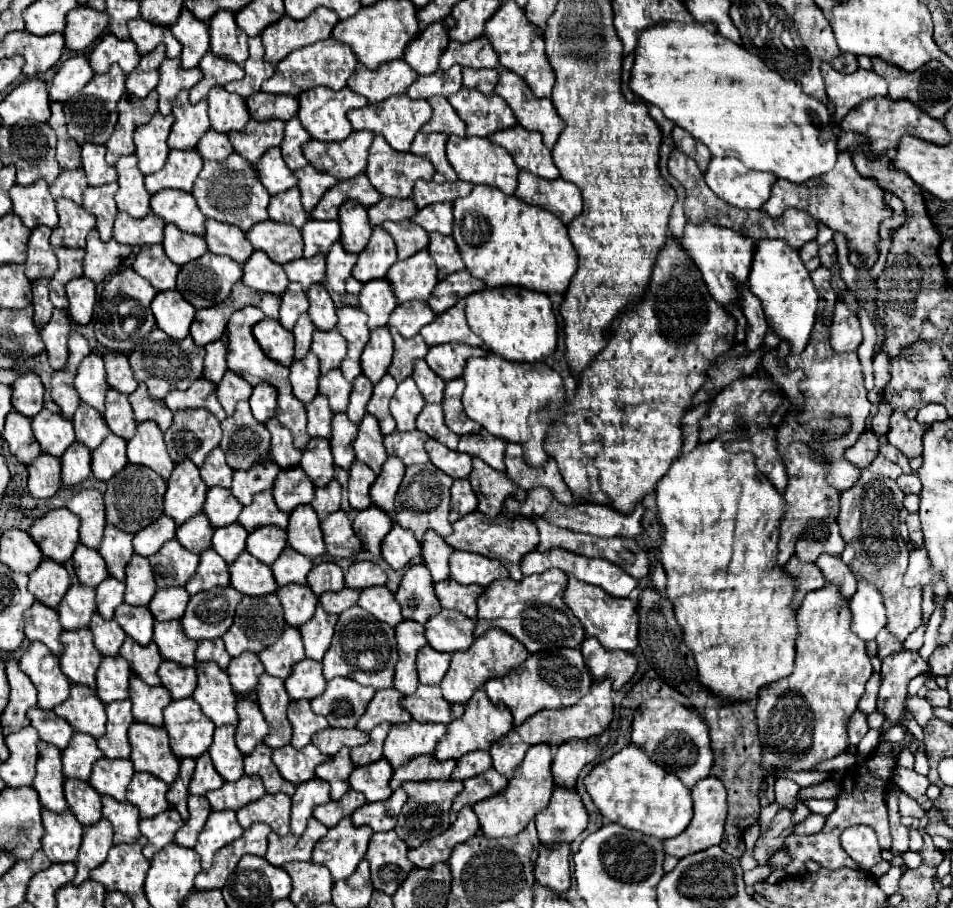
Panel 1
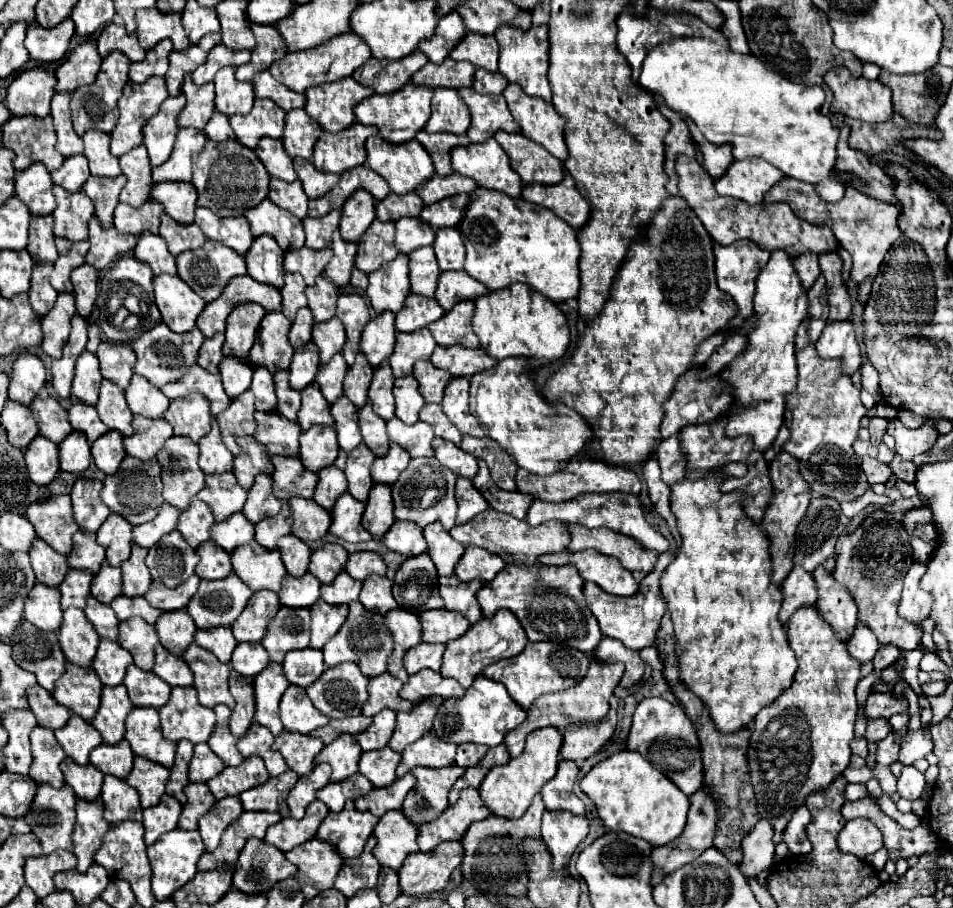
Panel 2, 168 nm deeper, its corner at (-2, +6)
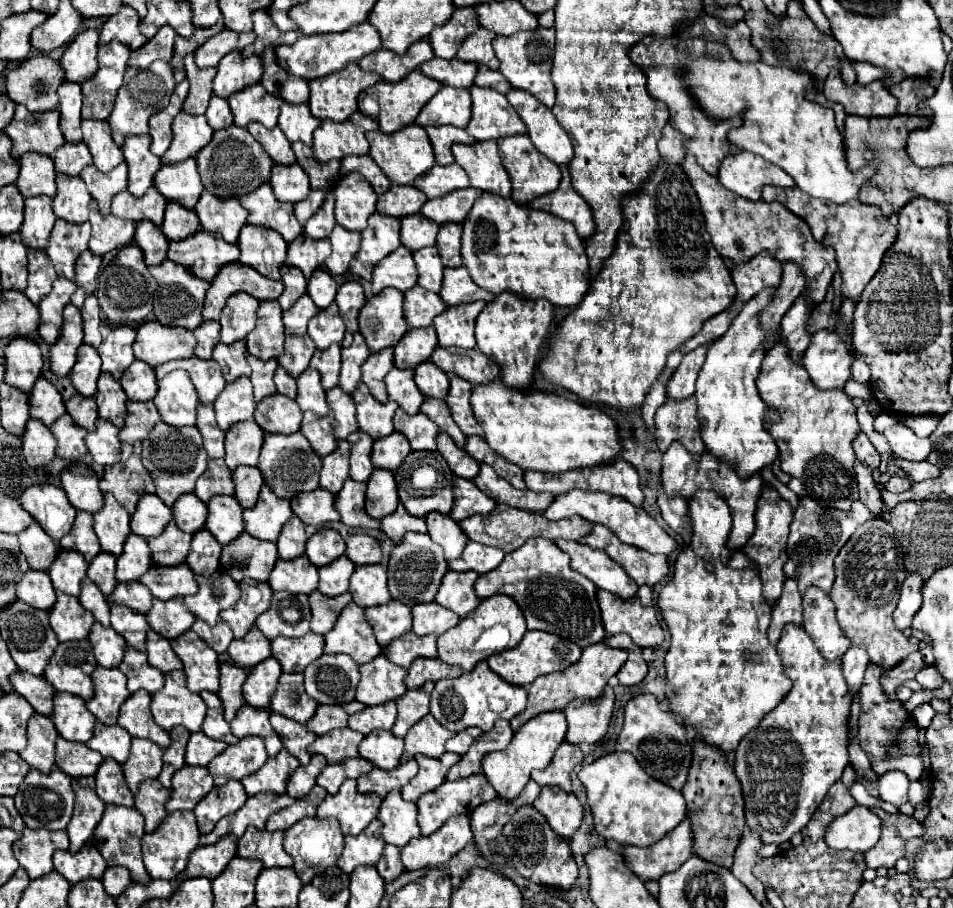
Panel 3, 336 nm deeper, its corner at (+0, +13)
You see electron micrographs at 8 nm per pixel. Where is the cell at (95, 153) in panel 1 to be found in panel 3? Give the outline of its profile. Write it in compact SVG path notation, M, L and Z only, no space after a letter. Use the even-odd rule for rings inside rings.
M87 119L87 121L81 121L81 129L83 129L83 141L87 143L93 155L93 163L99 171L107 173L123 161L123 151L113 143L111 129L107 123Z

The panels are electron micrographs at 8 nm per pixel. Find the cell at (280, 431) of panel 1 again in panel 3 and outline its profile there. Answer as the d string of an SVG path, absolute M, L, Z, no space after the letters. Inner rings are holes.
M277 393L257 403L255 421L265 429L265 433L291 435L301 427L301 409L293 399Z

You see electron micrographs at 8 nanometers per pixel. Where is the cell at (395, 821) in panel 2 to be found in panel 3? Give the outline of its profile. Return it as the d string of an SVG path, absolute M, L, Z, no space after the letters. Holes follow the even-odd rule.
M399 789L391 791L379 809L377 819L383 823L381 837L389 845L397 845L399 849L405 847L411 839L417 839L421 833L417 829L417 807L415 803L403 801Z

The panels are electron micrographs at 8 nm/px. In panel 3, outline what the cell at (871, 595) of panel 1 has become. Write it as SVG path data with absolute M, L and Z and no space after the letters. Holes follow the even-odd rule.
M851 645L849 651L841 657L841 661L843 661L843 675L845 675L849 691L853 695L855 691L859 691L861 681L863 681L863 673L869 663L869 657L865 653L865 645Z

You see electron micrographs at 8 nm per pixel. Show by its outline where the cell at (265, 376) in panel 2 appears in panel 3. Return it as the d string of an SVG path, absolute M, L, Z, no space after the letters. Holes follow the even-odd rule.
M249 357L249 365L253 369L251 373L251 383L253 383L253 393L255 393L255 401L261 401L275 391L275 383L273 383L273 373L277 369L277 361L261 361L259 357Z

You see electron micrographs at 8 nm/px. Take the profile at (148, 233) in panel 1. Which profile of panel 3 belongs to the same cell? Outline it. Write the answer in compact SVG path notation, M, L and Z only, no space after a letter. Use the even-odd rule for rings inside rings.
M151 187L143 197L133 197L129 191L121 191L113 197L111 213L119 219L129 219L135 223L149 219L159 227L163 221L165 205L167 199L155 187Z

